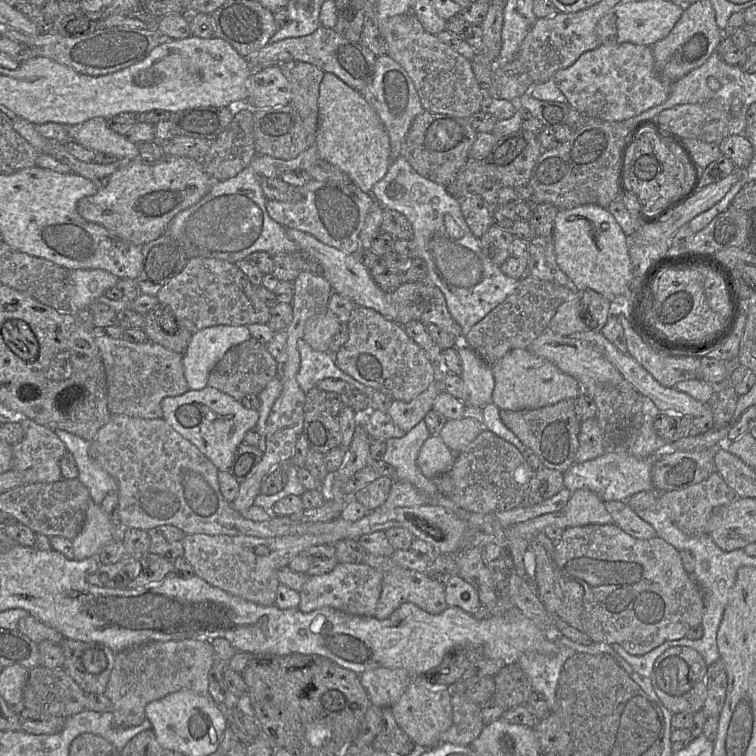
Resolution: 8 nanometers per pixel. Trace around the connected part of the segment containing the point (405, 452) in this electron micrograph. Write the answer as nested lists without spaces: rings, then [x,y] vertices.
[[[425,420],[420,421],[404,437],[386,440],[383,460],[395,468],[395,481],[409,482],[427,495],[434,496],[437,494],[434,481],[426,478],[417,465],[420,449],[430,436]]]

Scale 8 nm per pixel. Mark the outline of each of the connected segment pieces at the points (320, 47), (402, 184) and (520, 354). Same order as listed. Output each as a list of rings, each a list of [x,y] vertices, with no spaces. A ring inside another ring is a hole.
[[[320,25],[307,36],[286,38],[275,43],[268,43],[245,58],[253,71],[281,65],[288,61],[306,62],[325,73],[334,74],[348,86],[361,92],[372,81],[376,57],[360,42],[350,41],[337,33],[335,29]]]
[[[404,157],[391,160],[386,175],[370,193],[383,208],[400,212],[411,223],[415,258],[424,260],[427,265],[425,281],[434,284],[444,294],[448,310],[461,326],[463,337],[518,286],[520,280],[503,274],[500,266],[483,254],[480,239],[473,235],[463,217],[461,200],[451,196],[446,186],[419,175]],[[446,215],[450,215],[462,230],[461,237],[449,234],[445,225]]]
[[[526,348],[508,352],[491,367],[495,382],[492,403],[500,410],[519,411],[541,408],[565,399],[575,400],[584,392],[578,380]]]

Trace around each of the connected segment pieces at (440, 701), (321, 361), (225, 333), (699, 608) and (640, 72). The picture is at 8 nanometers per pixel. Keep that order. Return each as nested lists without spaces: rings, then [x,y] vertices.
[[[413,676],[405,692],[390,709],[398,725],[416,745],[434,747],[453,722],[451,688],[431,683],[424,676]]]
[[[303,338],[298,340],[297,347],[301,358],[297,382],[305,393],[316,387],[325,378],[336,378],[346,381],[372,400],[375,390],[343,372],[336,365],[332,353],[314,350]]]
[[[217,325],[193,334],[183,355],[184,375],[191,390],[208,386],[209,374],[233,346],[251,336],[247,326]]]
[[[614,523],[569,527],[564,529],[559,542],[555,542],[554,561],[565,576],[577,581],[584,589],[582,613],[583,632],[594,643],[619,644],[629,654],[642,656],[667,641],[679,640],[686,637],[690,629],[700,626],[702,622],[704,612],[702,591],[693,576],[688,574],[684,569],[679,551],[659,536],[647,540],[637,539],[625,533]]]
[[[633,43],[600,44],[597,48],[583,53],[573,65],[556,72],[553,79],[572,108],[587,118],[609,122],[629,120],[662,104],[669,97],[673,83],[661,77],[651,47]]]

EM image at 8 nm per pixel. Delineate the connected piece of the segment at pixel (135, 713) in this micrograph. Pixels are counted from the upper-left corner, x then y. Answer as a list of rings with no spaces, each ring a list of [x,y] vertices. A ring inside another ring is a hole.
[[[183,639],[147,642],[115,653],[104,694],[113,704],[113,726],[116,728],[140,725],[146,718],[145,707],[149,702],[181,689],[208,695],[208,675],[215,662],[210,641]]]

